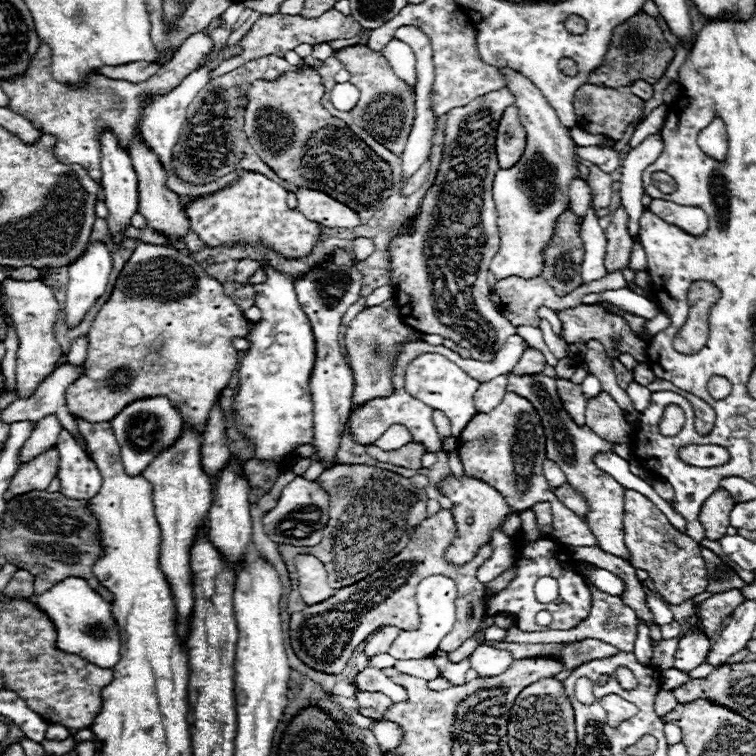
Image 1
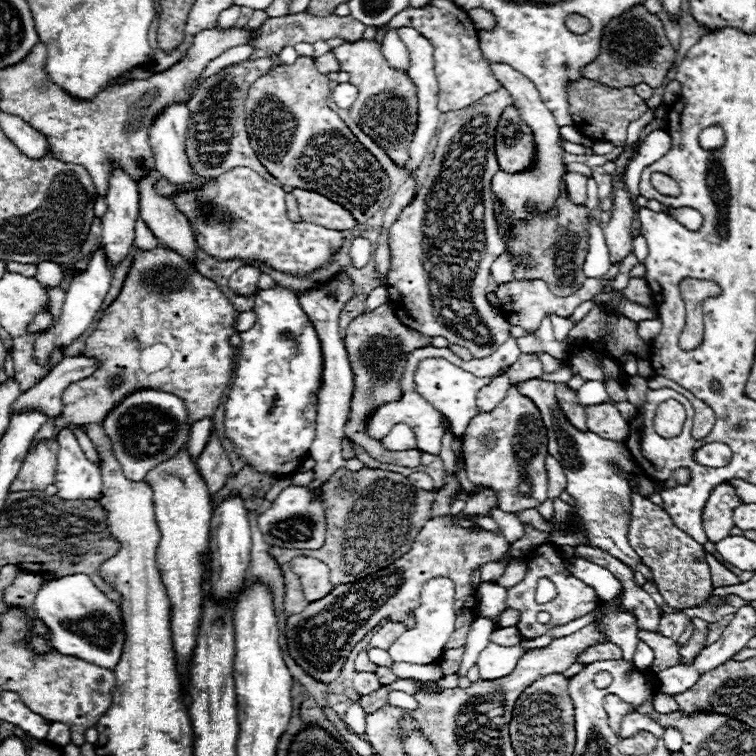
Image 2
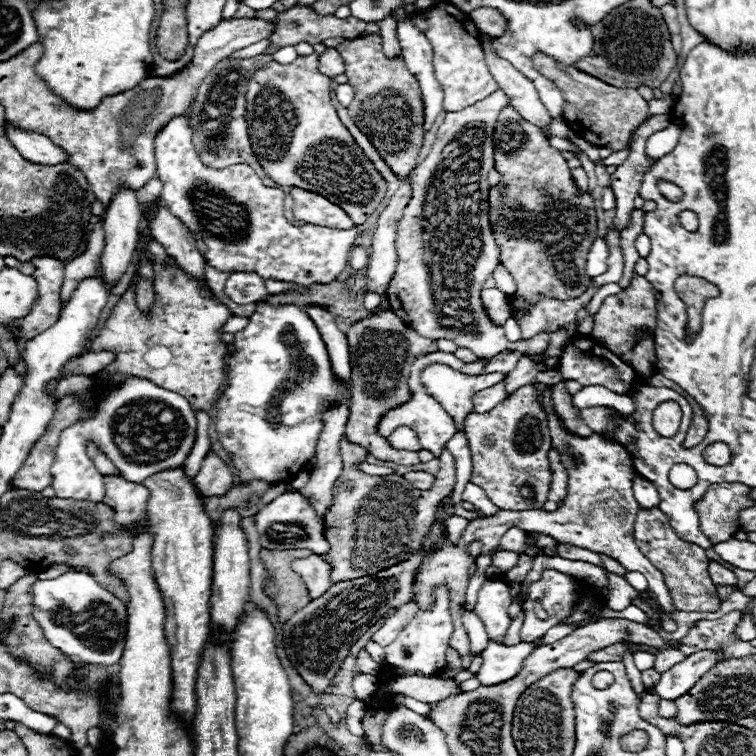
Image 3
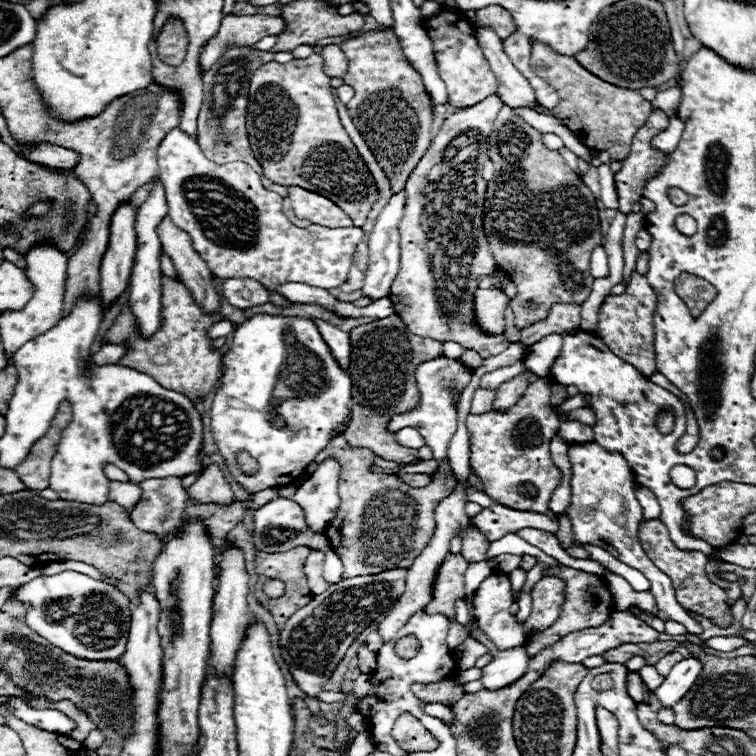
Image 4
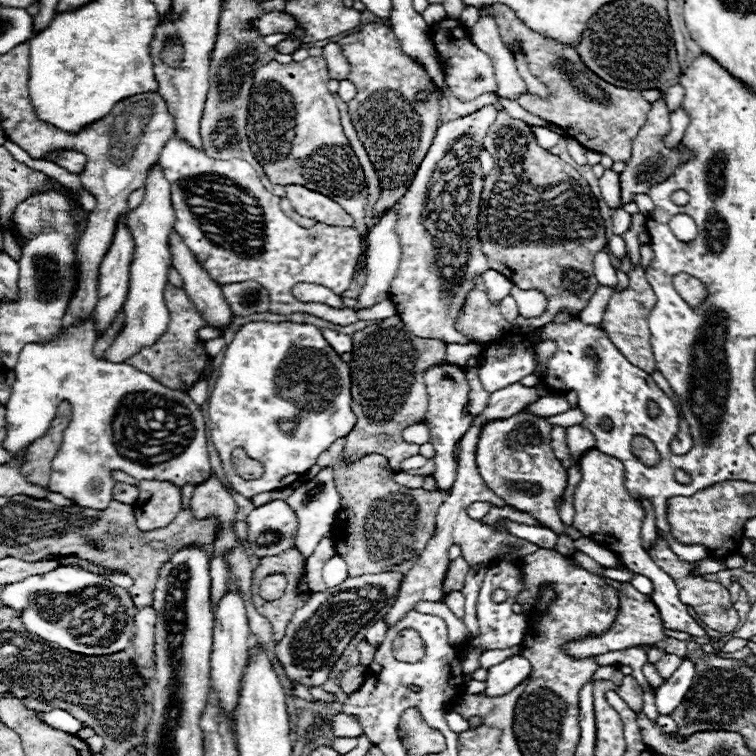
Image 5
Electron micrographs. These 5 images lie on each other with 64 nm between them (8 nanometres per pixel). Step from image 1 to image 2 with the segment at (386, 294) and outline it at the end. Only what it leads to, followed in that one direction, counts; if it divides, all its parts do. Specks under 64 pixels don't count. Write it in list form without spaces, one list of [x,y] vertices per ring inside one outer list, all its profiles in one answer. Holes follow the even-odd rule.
[[[380,286],[372,290],[368,295],[366,302],[372,310],[388,302],[387,288],[385,286]]]

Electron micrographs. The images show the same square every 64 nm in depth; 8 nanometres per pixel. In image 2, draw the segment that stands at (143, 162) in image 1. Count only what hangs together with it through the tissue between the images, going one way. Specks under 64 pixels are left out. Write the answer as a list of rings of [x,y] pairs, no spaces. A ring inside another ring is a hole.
[[[150,170],[138,184],[140,218],[164,248],[178,252],[190,264],[196,264],[196,238],[190,222],[174,208],[174,202],[168,196],[162,196],[154,190],[156,180],[160,180],[160,174],[156,170]]]

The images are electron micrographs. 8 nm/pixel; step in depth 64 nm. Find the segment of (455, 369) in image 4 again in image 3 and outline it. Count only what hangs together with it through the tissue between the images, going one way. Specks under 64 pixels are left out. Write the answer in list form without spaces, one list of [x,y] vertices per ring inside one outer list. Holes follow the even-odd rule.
[[[432,352],[432,354],[426,354],[426,356],[416,358],[416,362],[412,364],[410,380],[408,380],[408,386],[410,386],[410,390],[412,390],[412,400],[406,402],[404,406],[400,406],[400,408],[390,410],[390,412],[382,418],[382,422],[380,422],[380,426],[378,426],[378,432],[380,432],[382,436],[390,436],[390,432],[394,432],[394,428],[398,428],[398,426],[410,426],[410,428],[414,428],[414,430],[418,432],[418,438],[420,438],[422,448],[430,450],[430,452],[438,458],[438,456],[442,454],[446,442],[456,434],[456,424],[454,424],[454,418],[448,416],[448,414],[444,412],[444,408],[440,408],[440,404],[426,392],[426,388],[424,388],[424,384],[422,384],[422,380],[420,380],[420,374],[422,374],[422,370],[424,370],[426,366],[430,366],[430,364],[446,364],[446,366],[450,366],[450,368],[462,372],[462,374],[474,376],[474,374],[478,374],[478,372],[482,370],[484,362],[486,362],[486,360],[478,360],[478,362],[472,362],[472,364],[464,364],[464,362],[458,360],[454,354],[446,354],[446,352]]]

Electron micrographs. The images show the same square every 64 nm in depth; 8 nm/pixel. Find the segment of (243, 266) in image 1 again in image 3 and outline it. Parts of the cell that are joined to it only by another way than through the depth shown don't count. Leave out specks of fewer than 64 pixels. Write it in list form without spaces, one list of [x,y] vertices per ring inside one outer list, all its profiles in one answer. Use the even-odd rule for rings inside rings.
[[[234,272],[226,280],[226,294],[238,304],[252,304],[268,296],[260,276],[252,272]]]

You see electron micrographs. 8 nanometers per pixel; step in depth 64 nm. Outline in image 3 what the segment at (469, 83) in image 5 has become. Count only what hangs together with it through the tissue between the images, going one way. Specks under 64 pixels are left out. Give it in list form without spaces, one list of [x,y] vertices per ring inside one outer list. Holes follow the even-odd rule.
[[[440,2],[430,12],[416,14],[412,22],[426,34],[426,38],[434,46],[434,68],[436,78],[444,88],[442,108],[446,112],[456,112],[466,106],[472,106],[498,90],[498,84],[484,62],[484,52],[478,36],[480,32],[474,26],[474,22],[468,20],[468,14],[464,14],[450,2]]]

